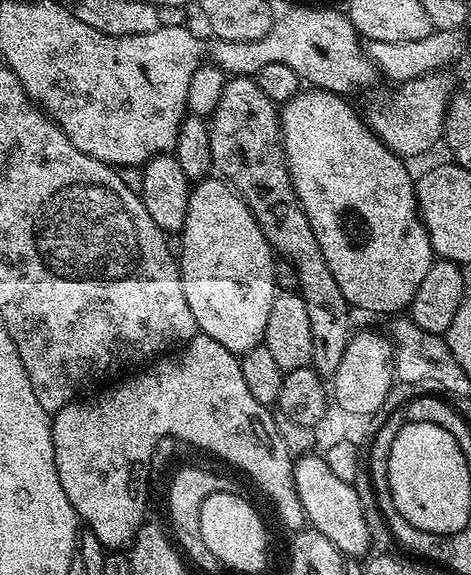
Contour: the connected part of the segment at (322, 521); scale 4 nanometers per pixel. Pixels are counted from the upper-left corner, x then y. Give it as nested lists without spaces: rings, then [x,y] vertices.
[[[309,453],[295,460],[292,468],[294,489],[298,493],[298,501],[304,510],[305,520],[322,537],[334,541],[334,545],[346,557],[369,554],[368,542],[372,535],[368,532],[368,519],[364,516],[364,503],[353,484],[334,477],[330,465],[326,465],[323,454]]]

